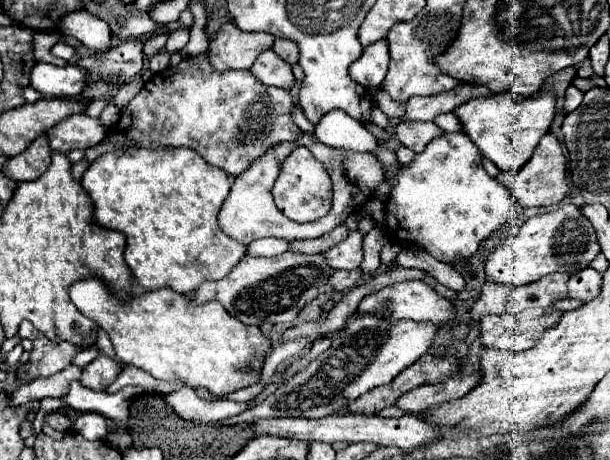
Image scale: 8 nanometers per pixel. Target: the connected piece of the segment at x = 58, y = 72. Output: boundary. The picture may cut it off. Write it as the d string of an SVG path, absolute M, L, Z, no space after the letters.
M34 65L30 87L44 97L74 97L86 85L84 69L80 67L54 67L54 65Z

